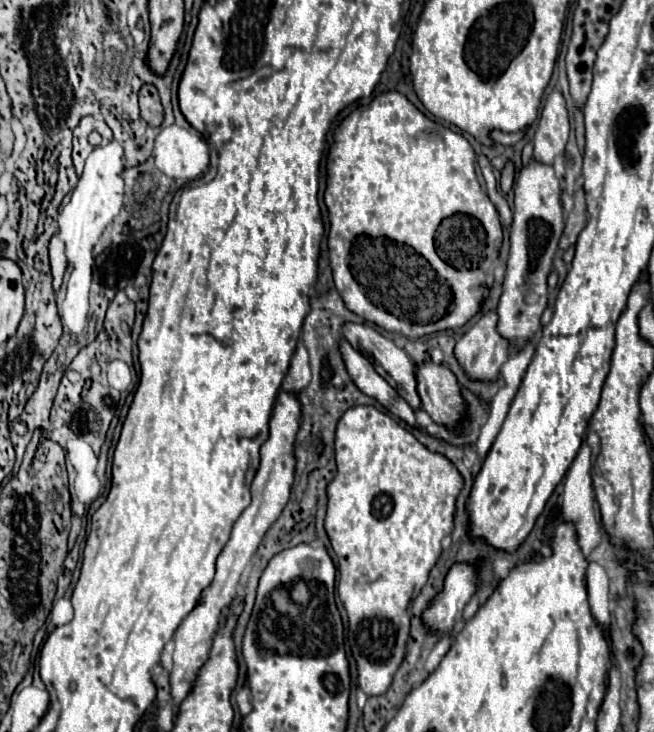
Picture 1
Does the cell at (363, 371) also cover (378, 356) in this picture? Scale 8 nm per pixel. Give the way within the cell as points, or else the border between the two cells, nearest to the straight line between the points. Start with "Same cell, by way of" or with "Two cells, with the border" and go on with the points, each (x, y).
Two cells, with the border (342, 337), (345, 337), (347, 342), (361, 356), (364, 356), (373, 364), (373, 368), (402, 396), (402, 399), (409, 403), (409, 406), (414, 411)

